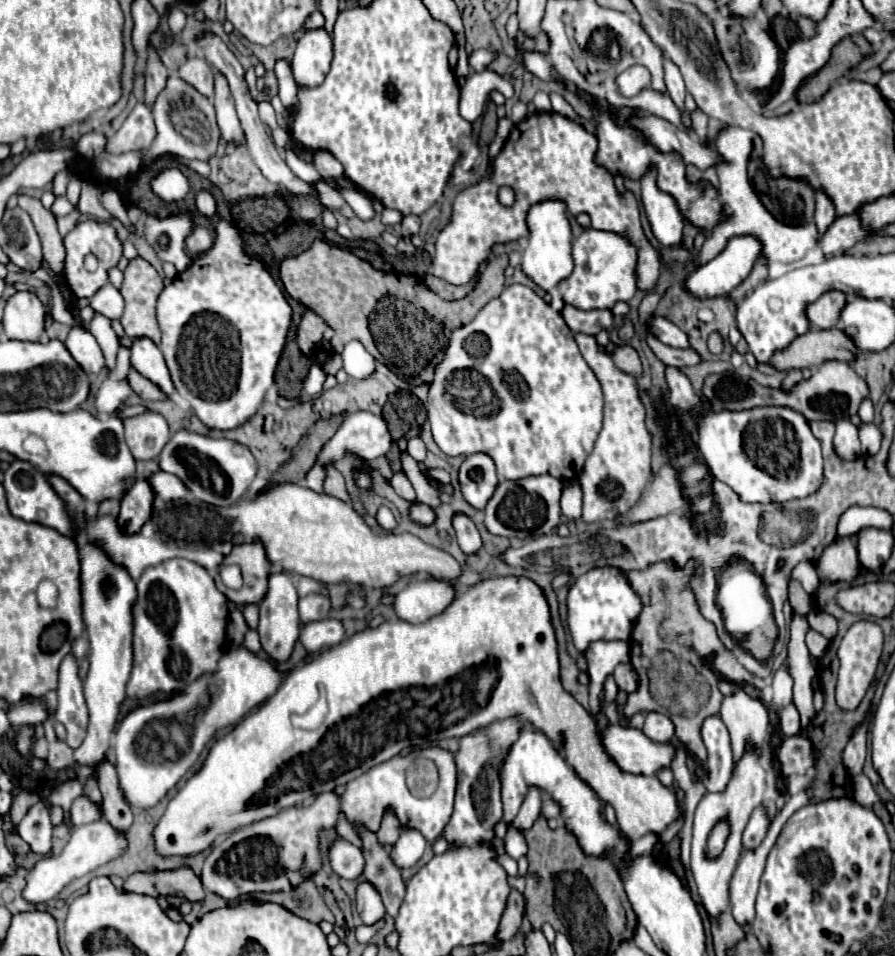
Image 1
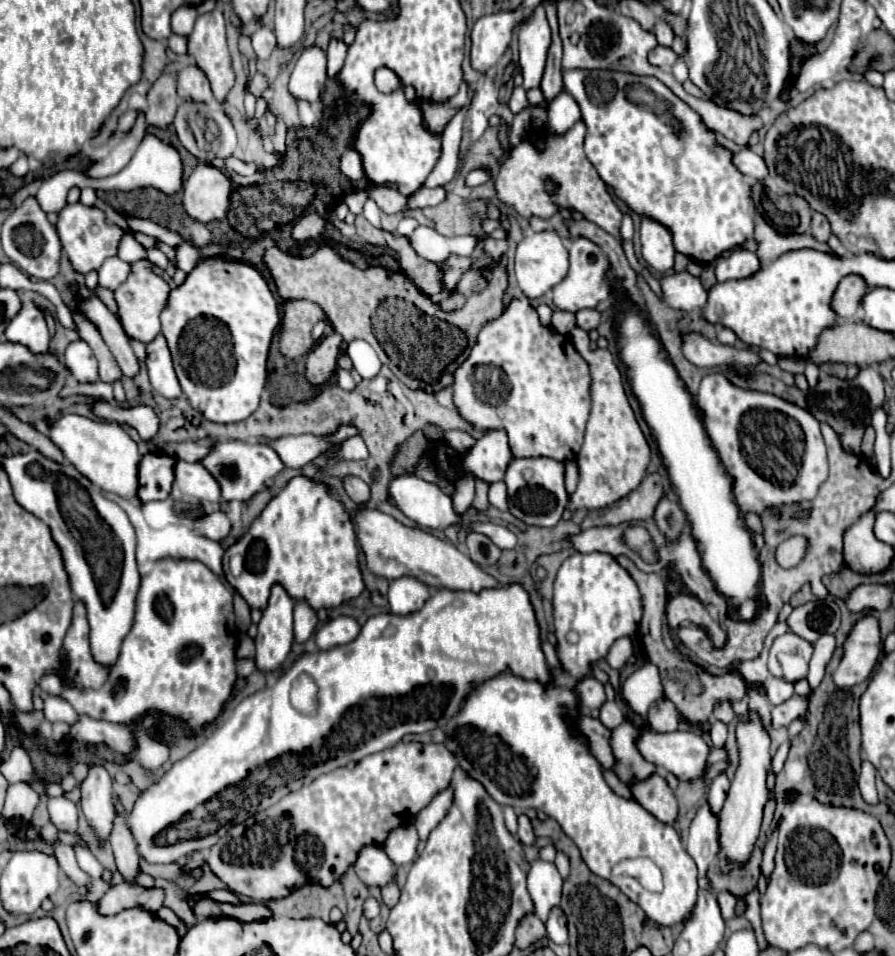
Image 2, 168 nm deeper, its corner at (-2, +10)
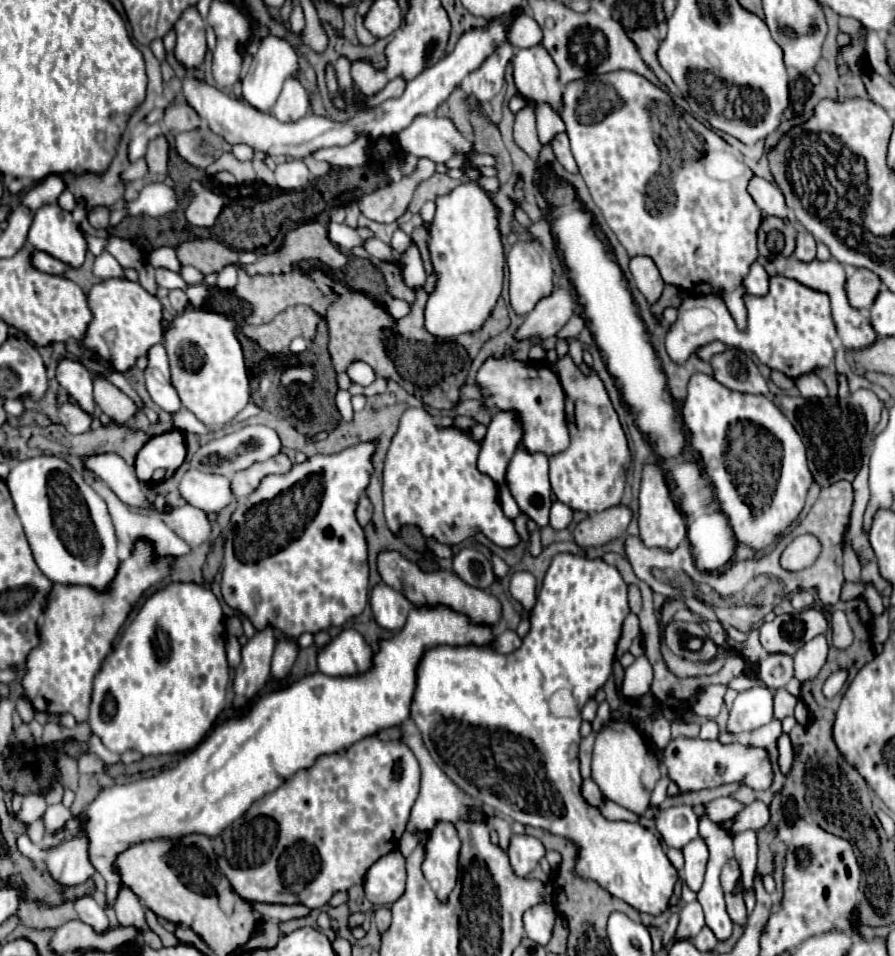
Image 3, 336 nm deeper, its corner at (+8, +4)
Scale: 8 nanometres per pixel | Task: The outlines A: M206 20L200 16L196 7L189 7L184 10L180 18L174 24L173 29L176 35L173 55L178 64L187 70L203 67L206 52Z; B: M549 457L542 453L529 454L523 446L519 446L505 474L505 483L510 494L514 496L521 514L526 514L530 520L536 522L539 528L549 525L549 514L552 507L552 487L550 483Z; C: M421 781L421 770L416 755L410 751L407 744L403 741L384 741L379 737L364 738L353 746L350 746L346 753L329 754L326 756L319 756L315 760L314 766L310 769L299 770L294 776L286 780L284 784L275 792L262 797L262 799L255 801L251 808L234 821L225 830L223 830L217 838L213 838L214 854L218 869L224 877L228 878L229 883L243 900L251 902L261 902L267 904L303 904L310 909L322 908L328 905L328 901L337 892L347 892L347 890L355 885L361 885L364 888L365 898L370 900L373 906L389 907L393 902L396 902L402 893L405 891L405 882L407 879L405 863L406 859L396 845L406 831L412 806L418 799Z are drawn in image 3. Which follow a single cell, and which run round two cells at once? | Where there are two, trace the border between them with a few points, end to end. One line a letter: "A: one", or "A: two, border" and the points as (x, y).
A: one
B: one
C: two, border (396, 849), (382, 855), (364, 873), (361, 884)

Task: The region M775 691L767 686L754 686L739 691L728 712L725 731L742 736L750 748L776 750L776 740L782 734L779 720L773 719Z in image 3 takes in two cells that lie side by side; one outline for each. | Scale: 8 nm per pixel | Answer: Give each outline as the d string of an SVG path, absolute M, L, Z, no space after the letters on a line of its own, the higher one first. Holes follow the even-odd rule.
M754 686L739 691L727 714L725 731L744 735L770 724L773 719L774 695L775 691L767 686Z
M772 719L770 724L756 728L742 736L742 743L750 748L767 748L769 752L776 750L776 740L782 734L781 722Z

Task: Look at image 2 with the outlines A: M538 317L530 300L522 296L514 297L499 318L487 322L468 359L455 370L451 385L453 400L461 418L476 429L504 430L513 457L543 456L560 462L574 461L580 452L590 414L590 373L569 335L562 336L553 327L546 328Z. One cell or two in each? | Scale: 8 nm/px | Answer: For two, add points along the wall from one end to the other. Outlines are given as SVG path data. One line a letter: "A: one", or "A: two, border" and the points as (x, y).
A: one

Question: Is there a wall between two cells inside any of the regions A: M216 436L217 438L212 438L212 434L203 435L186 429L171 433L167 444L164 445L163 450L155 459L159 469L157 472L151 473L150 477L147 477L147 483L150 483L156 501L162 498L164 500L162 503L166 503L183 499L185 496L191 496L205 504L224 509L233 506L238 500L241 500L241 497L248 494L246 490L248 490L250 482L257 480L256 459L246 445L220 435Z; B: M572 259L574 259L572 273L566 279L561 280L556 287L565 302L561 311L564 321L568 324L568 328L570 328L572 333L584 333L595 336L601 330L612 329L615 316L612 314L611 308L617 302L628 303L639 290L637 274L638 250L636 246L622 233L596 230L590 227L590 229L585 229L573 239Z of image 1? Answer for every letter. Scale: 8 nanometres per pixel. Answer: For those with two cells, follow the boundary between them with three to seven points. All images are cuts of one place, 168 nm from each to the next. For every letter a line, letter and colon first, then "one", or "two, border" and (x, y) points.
A: two, border (159, 469), (175, 475), (186, 488), (188, 495)
B: two, border (565, 303), (575, 304), (582, 309), (610, 309)

